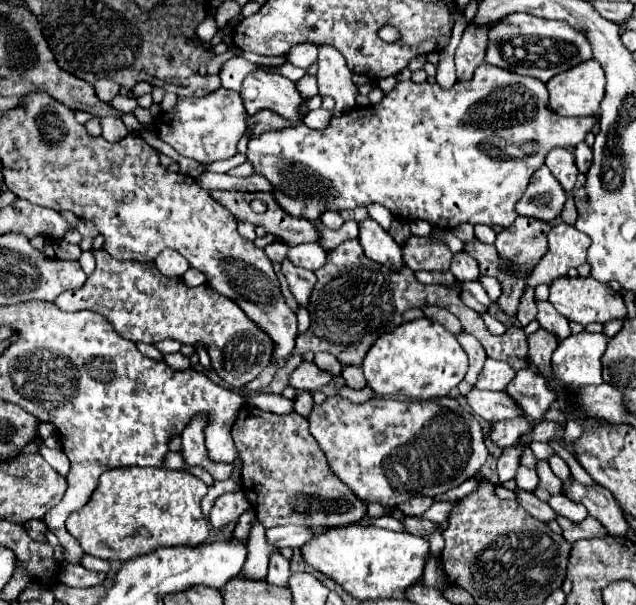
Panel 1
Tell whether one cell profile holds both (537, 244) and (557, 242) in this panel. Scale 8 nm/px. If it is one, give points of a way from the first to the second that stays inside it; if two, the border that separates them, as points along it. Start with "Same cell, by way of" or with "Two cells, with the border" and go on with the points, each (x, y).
Two cells, with the border (526, 276), (532, 273), (534, 266), (548, 251), (548, 234), (552, 230), (554, 223)

